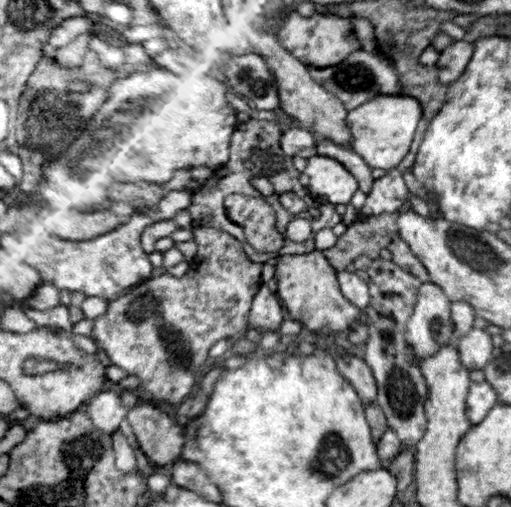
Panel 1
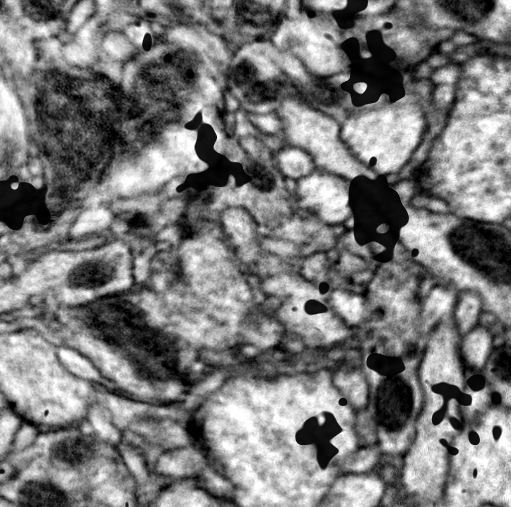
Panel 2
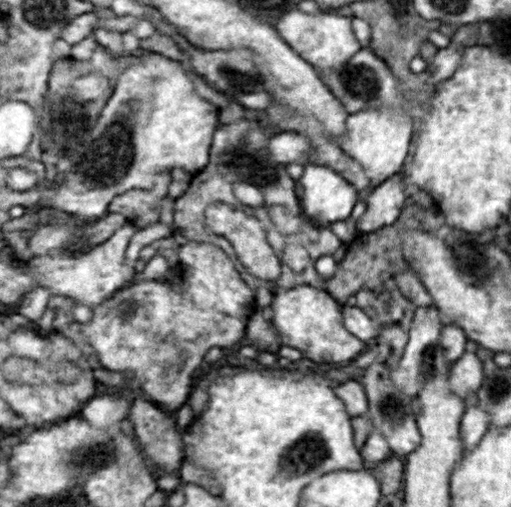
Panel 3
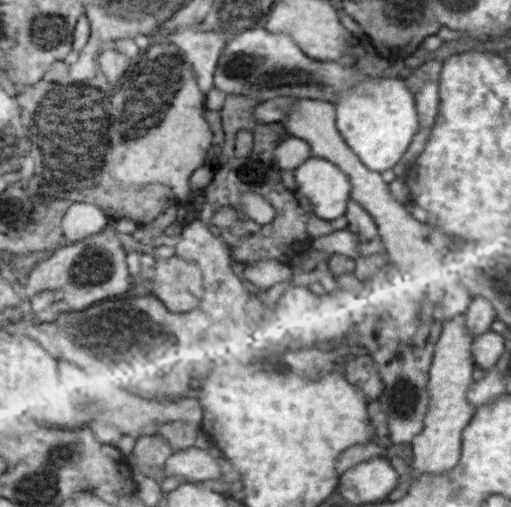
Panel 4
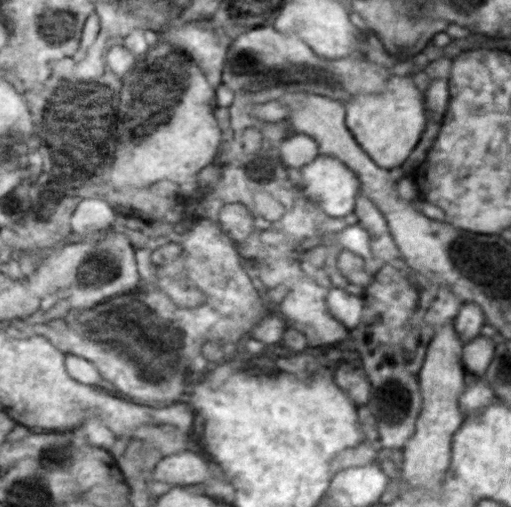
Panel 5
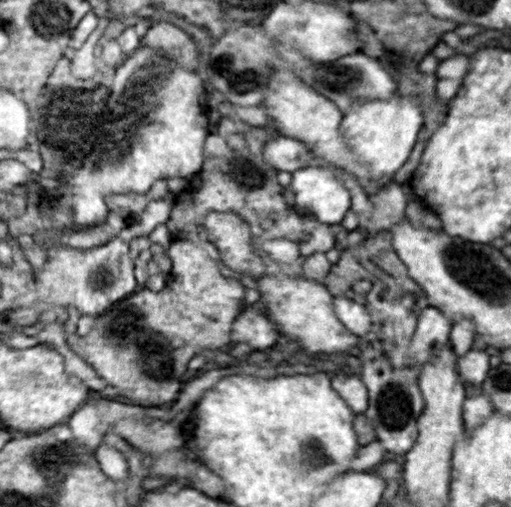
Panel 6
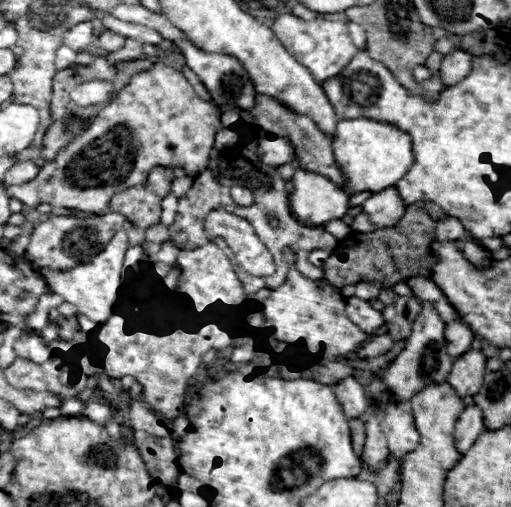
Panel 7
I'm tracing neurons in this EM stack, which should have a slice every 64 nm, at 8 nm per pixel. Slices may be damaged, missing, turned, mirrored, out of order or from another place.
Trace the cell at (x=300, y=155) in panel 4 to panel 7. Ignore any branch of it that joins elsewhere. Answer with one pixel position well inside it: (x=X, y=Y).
(x=276, y=152)

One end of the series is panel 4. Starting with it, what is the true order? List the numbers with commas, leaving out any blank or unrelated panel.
4, 5, 2, 6, 1, 3, 7

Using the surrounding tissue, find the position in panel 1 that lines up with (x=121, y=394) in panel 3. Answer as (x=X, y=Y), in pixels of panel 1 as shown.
(x=125, y=391)

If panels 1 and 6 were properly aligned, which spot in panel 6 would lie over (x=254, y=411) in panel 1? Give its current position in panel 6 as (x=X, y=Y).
(x=242, y=414)

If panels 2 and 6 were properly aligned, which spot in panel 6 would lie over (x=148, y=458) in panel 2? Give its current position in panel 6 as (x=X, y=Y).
(x=130, y=461)

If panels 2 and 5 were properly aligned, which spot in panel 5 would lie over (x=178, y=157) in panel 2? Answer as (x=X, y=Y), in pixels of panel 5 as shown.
(x=168, y=158)

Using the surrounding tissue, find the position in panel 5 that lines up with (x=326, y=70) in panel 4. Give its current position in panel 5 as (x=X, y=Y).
(x=335, y=67)

